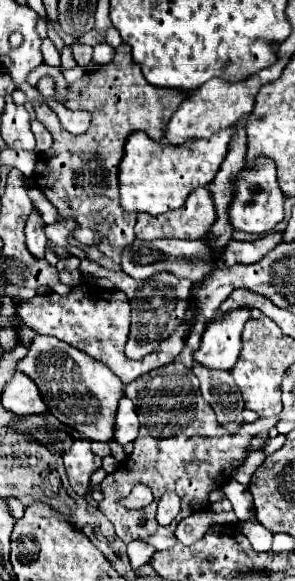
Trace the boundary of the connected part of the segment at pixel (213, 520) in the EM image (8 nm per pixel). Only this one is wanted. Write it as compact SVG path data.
M198 511L198 513L192 513L188 519L182 519L178 523L178 529L176 529L176 537L180 543L184 545L192 545L196 543L212 525L234 525L238 523L236 515L230 511L230 513L212 513L212 511Z

